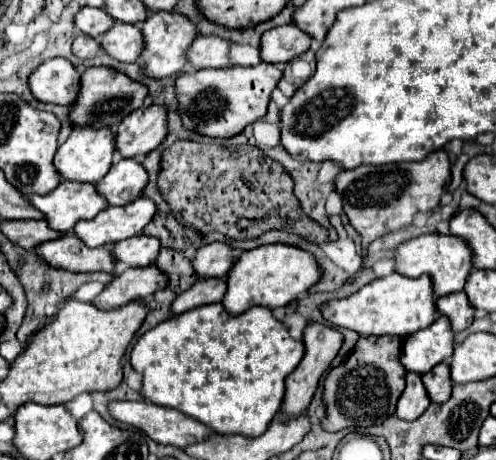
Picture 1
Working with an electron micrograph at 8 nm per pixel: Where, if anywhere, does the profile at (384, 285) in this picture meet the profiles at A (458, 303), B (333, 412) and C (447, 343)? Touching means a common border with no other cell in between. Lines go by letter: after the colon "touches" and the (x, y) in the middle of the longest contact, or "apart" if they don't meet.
A: touches (435, 306)
B: touches (382, 336)
C: touches (420, 329)

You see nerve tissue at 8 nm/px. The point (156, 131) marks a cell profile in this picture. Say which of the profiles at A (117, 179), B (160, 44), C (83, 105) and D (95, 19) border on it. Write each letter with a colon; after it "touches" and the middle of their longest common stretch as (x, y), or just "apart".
A: touches (125, 157)
B: apart
C: touches (128, 115)
D: apart

